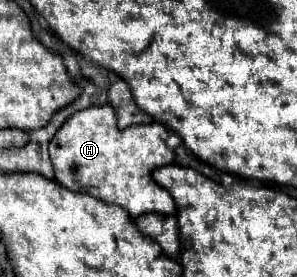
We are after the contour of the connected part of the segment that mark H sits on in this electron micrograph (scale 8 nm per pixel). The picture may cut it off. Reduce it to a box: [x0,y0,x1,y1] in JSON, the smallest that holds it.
[48,106,176,218]

